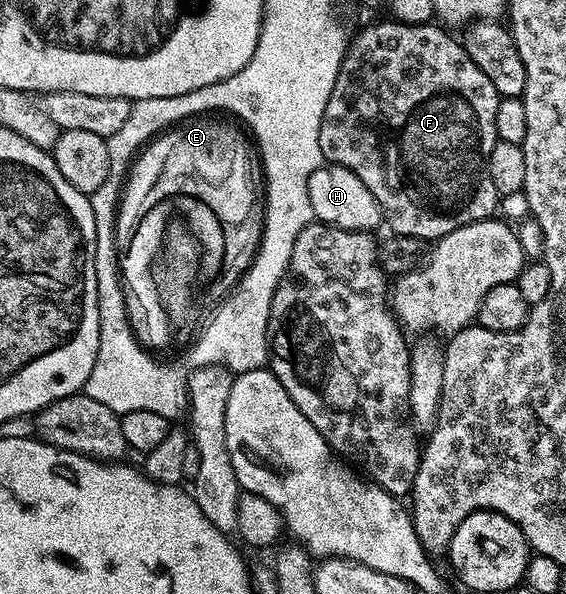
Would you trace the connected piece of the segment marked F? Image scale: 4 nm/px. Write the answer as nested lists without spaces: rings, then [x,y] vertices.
[[[389,21],[374,22],[371,26],[364,27],[355,38],[353,35],[349,39],[346,55],[336,76],[336,84],[332,88],[332,96],[328,96],[328,104],[324,108],[320,124],[320,152],[327,163],[348,168],[356,172],[360,180],[364,180],[364,188],[372,192],[382,209],[385,225],[390,225],[394,234],[437,240],[456,228],[464,228],[473,222],[495,217],[497,210],[494,209],[500,202],[500,196],[496,192],[496,184],[492,184],[492,172],[488,172],[488,156],[492,156],[492,148],[500,140],[496,132],[496,108],[500,95],[496,92],[492,80],[488,80],[488,76],[484,76],[484,72],[480,72],[480,68],[472,64],[472,56],[468,56],[457,37],[450,35],[453,33],[449,29],[441,25],[434,26],[435,24],[411,26],[408,22]]]

